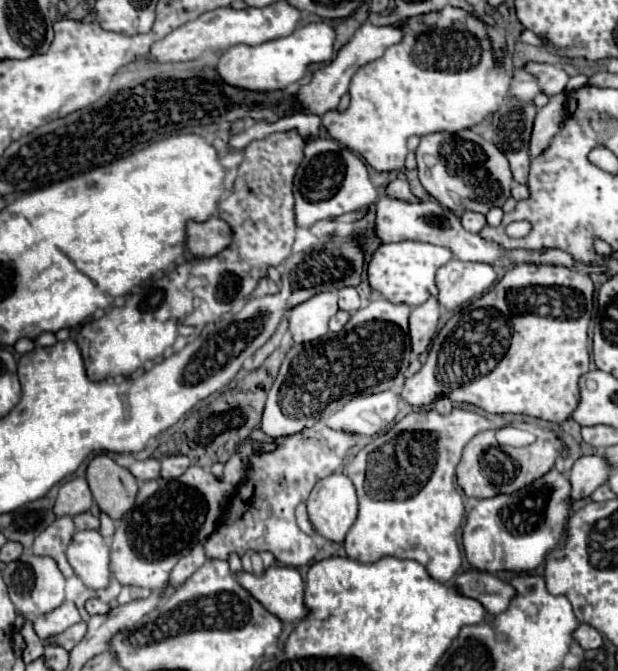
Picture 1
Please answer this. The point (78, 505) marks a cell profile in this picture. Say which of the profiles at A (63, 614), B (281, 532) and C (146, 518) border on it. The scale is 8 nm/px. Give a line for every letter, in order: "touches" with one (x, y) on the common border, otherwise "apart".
A: apart
B: apart
C: apart

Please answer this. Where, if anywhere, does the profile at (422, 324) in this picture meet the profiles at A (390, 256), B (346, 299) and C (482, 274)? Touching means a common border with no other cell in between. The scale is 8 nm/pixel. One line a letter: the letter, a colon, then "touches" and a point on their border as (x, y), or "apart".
A: touches (424, 302)
B: apart
C: touches (438, 304)

